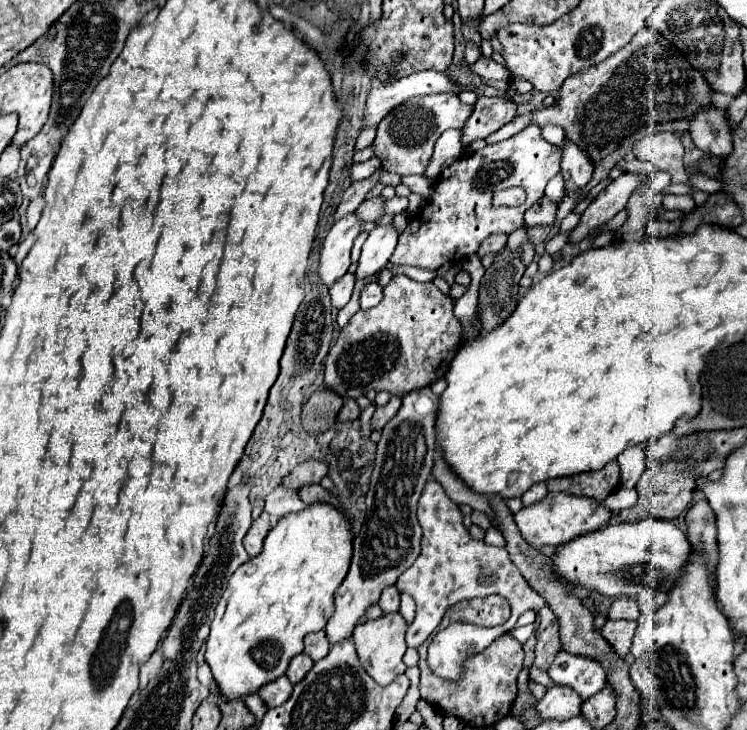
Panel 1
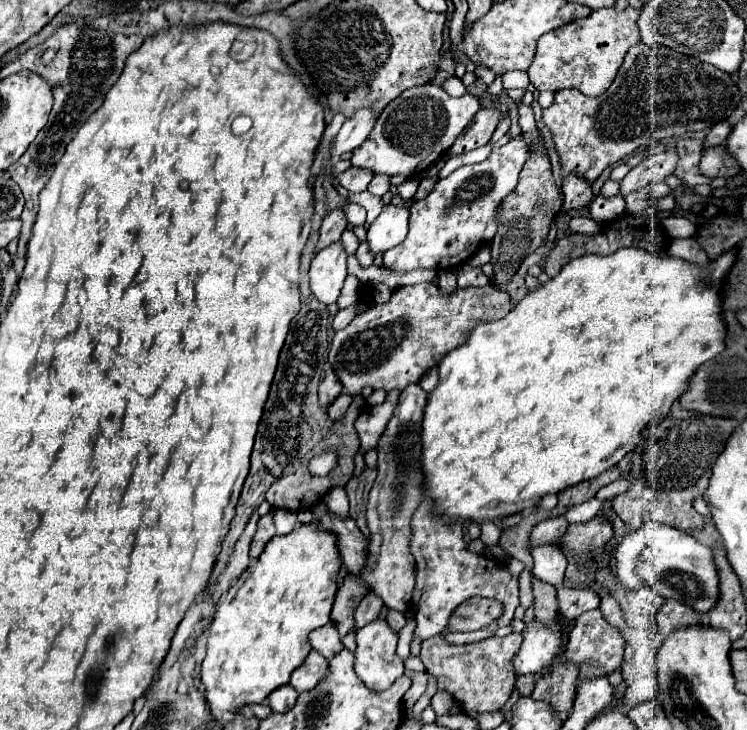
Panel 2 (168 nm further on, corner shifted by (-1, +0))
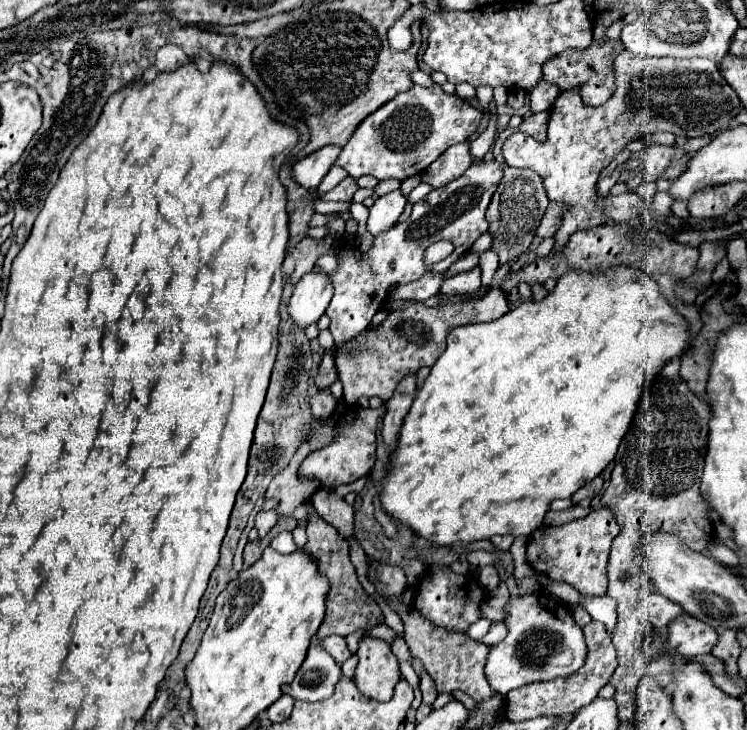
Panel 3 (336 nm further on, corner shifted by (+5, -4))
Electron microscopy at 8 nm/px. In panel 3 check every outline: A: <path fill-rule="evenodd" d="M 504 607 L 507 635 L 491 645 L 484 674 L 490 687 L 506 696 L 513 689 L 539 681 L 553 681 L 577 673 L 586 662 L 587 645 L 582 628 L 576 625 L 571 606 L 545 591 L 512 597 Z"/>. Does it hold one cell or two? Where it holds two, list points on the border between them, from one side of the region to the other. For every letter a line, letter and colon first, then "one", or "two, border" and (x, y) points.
A: one

